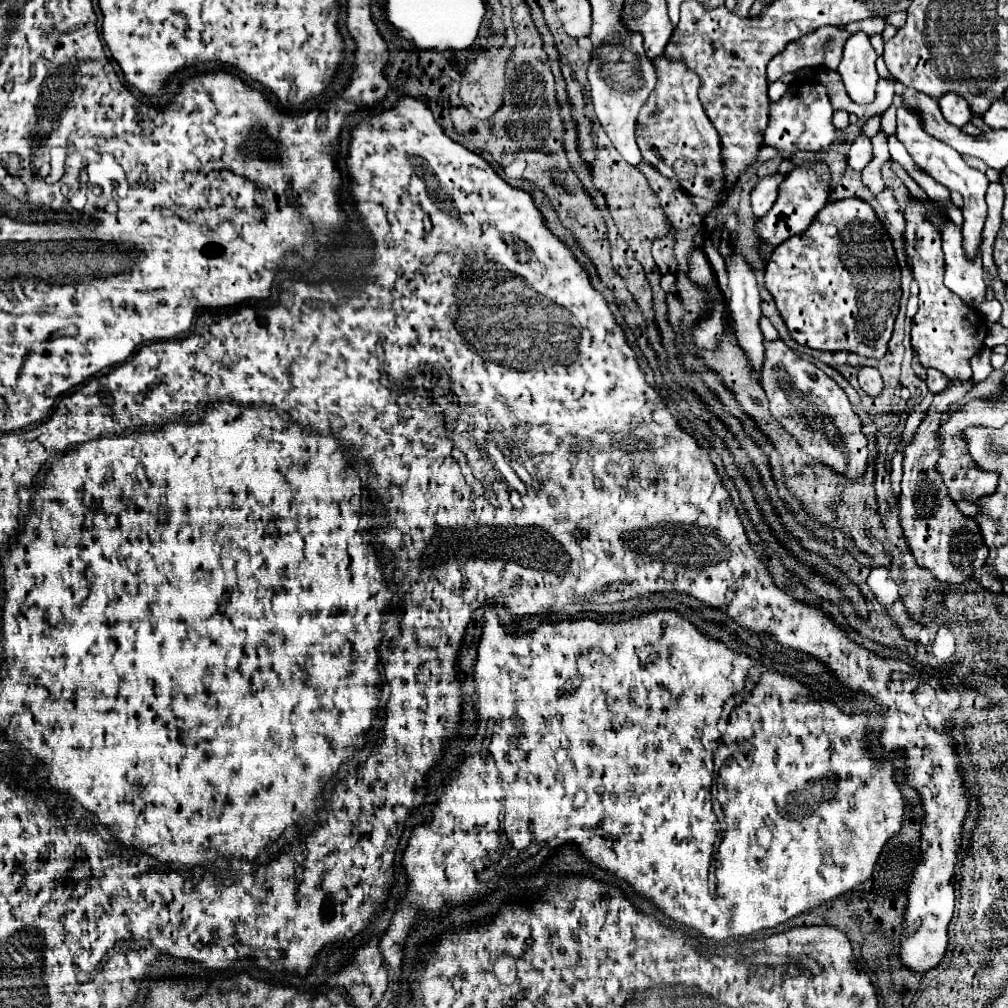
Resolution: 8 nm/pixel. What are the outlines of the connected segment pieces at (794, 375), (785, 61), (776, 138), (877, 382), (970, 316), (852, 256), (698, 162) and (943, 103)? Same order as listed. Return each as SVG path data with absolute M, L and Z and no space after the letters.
M782 339L764 343L766 359L762 365L762 389L770 401L770 413L774 419L798 441L798 445L818 463L828 469L858 479L868 467L868 441L864 437L862 423L852 411L850 401L842 387L832 381L810 361L800 359Z
M820 27L814 33L800 37L800 41L790 43L786 51L776 55L768 63L767 80L770 83L778 81L782 75L794 73L802 67L826 65L830 69L836 69L842 59L842 51L848 35L850 33L840 27Z
M796 81L788 87L780 101L770 105L769 123L764 133L764 145L780 153L792 155L798 151L826 151L838 137L832 125L832 105L826 87L814 81Z
M862 367L858 371L858 383L860 383L862 391L870 397L876 397L882 393L882 377L880 377L878 369L874 369L874 367Z
M910 199L910 207L904 213L908 243L906 253L912 255L912 273L920 285L920 309L912 319L912 349L918 353L918 361L924 369L938 369L948 379L968 379L972 377L970 357L984 347L986 325L980 315L976 315L958 295L954 295L942 283L944 277L944 253L940 231L928 221L922 203Z
M840 199L828 203L804 233L778 245L766 263L764 287L774 297L776 309L796 343L820 351L850 351L872 359L886 355L902 295L900 265L888 231L866 201Z
M666 55L658 57L654 67L658 83L636 119L636 139L642 157L664 177L678 181L688 193L722 203L726 199L724 167L720 159L722 145L698 99L700 79L694 71L688 71L684 63L672 61Z
M948 93L948 95L940 97L938 103L940 103L942 115L944 115L944 119L946 119L948 123L952 123L952 125L956 125L956 127L964 127L966 123L972 121L972 111L970 111L970 107L968 107L968 101L962 99L960 95L956 95L956 93L950 95L950 93Z

